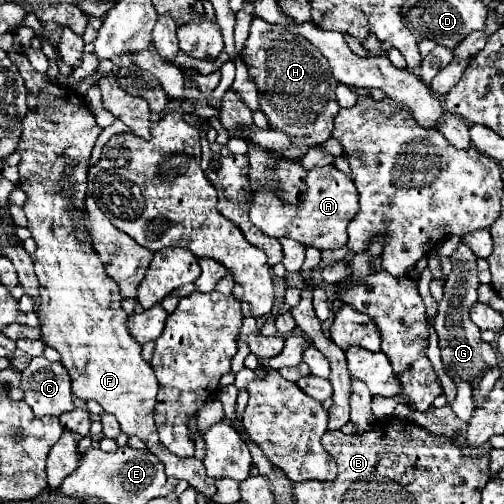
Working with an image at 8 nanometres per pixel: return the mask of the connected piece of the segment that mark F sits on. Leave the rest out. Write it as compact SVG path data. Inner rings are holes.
M11 50L9 58L19 68L27 92L37 100L37 108L29 110L23 118L23 132L17 146L17 152L21 154L19 182L15 186L27 194L23 210L29 220L27 228L37 242L33 262L41 298L41 340L61 354L61 364L67 368L73 382L73 394L85 402L99 402L105 412L119 420L121 432L141 438L165 464L167 476L187 480L189 486L205 496L215 494L215 480L211 478L233 478L237 482L247 480L253 466L251 454L235 428L225 420L213 424L203 434L207 444L203 462L197 458L177 458L159 442L153 422L153 406L157 402L159 388L155 372L151 370L151 364L143 360L141 344L131 338L127 328L129 314L121 306L123 298L119 284L107 276L85 228L85 220L89 216L85 208L87 170L91 150L101 134L101 128L97 126L85 100L73 88L53 84L45 74L39 74L23 52Z

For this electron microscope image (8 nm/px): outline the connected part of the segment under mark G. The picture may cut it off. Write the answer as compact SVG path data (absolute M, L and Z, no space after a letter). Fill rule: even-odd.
M461 242L459 248L451 254L451 260L453 260L453 272L447 276L447 282L443 286L445 294L443 294L443 300L439 304L439 312L433 324L439 334L439 348L441 348L445 372L449 376L457 374L461 380L471 384L477 376L483 376L491 368L501 370L501 364L491 344L481 340L481 330L469 318L469 308L477 300L477 286L479 286L477 264L475 264L477 256Z

